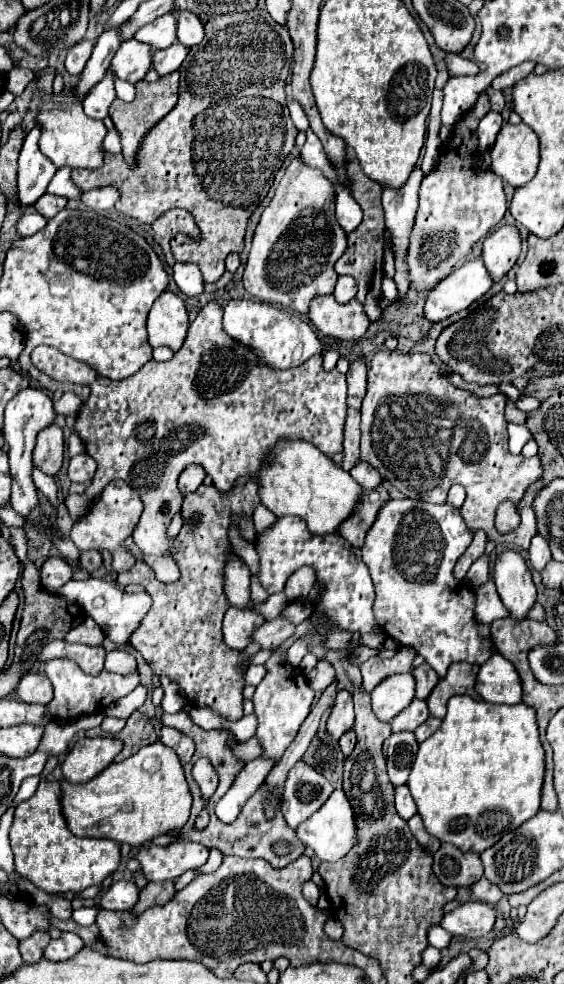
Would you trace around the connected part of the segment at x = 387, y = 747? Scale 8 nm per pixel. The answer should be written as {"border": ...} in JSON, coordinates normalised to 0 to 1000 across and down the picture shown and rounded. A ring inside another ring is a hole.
{"border":[[[707,744],[693,746],[679,756],[679,766],[686,770],[686,787],[697,799],[722,797],[722,789],[729,783],[729,776],[739,766],[739,752],[732,744]]]}

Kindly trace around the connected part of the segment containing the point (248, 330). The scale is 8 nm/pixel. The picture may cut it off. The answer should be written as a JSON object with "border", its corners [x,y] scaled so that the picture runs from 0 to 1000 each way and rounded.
{"border":[[[410,305],[399,311],[395,331],[410,341],[420,341],[427,350],[445,352],[452,358],[459,358],[459,364],[470,370],[480,370],[484,374],[505,376],[516,372],[530,372],[541,366],[548,366],[555,360],[569,358],[569,348],[559,341],[559,337],[541,329],[527,319],[495,315],[480,309],[452,307],[452,305]]]}

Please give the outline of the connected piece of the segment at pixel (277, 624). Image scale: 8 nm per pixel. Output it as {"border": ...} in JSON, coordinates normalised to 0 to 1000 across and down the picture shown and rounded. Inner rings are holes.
{"border":[[[491,628],[491,630],[470,632],[466,636],[459,636],[449,642],[449,652],[459,652],[466,661],[480,661],[502,654],[520,644],[523,644],[523,634],[512,632],[509,628]]]}

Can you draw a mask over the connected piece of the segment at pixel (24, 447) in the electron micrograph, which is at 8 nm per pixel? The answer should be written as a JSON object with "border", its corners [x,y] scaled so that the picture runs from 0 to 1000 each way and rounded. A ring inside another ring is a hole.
{"border":[[[55,392],[37,396],[30,402],[23,402],[23,407],[9,415],[5,441],[9,441],[9,449],[16,451],[16,472],[20,472],[20,484],[23,484],[23,500],[16,510],[20,510],[20,516],[30,518],[37,524],[51,524],[55,518],[66,514],[66,496],[55,488],[55,478],[59,478],[55,459],[62,455],[66,441],[94,427],[98,427],[98,417],[94,417],[90,404],[83,402],[80,396],[55,394]]]}

